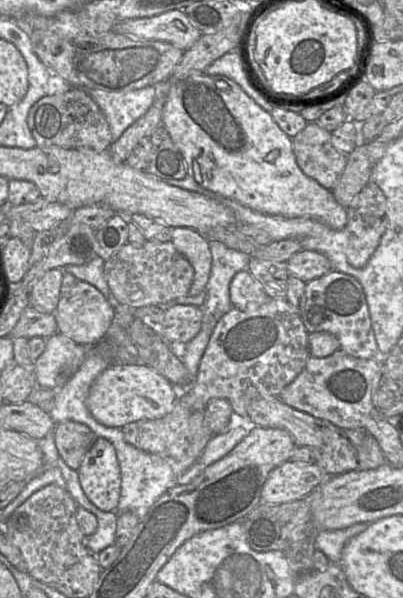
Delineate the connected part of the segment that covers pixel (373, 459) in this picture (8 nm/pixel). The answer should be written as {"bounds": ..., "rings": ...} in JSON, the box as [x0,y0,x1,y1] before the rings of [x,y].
{"bounds":[246,398,386,477],"rings":[[[280,398],[252,400],[248,405],[246,420],[261,427],[284,429],[291,435],[296,446],[316,449],[316,464],[323,469],[326,477],[353,470],[375,469],[386,463],[378,441],[367,430],[336,426],[329,421],[297,410],[285,404]]]}

